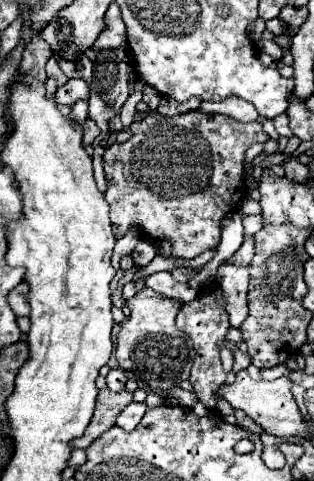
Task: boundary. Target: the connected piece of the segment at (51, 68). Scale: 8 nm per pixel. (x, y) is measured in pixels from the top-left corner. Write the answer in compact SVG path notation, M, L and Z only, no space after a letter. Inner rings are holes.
M54 57L48 59L45 69L49 78L52 77L56 79L57 87L61 87L68 81L67 76L62 72Z

